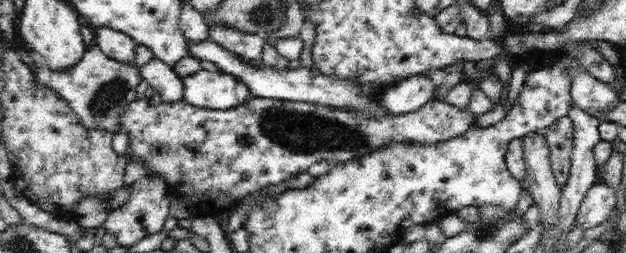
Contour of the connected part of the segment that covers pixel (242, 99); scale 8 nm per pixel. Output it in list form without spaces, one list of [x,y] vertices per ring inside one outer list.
[[[201,70],[193,77],[183,78],[184,99],[196,107],[231,110],[247,103],[252,90],[237,76],[227,72]]]

